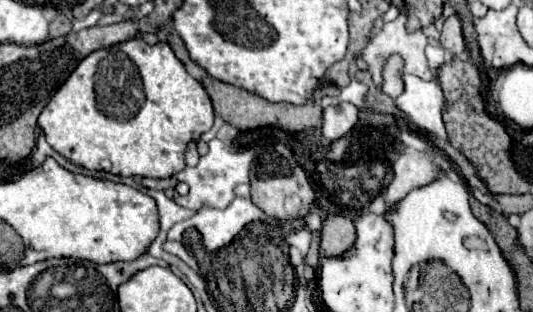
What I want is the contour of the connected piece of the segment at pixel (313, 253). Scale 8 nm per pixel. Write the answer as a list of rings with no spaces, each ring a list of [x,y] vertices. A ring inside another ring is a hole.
[[[313,232],[313,240],[311,240],[311,246],[307,252],[307,262],[313,268],[317,268],[317,264],[319,264],[319,232]]]

